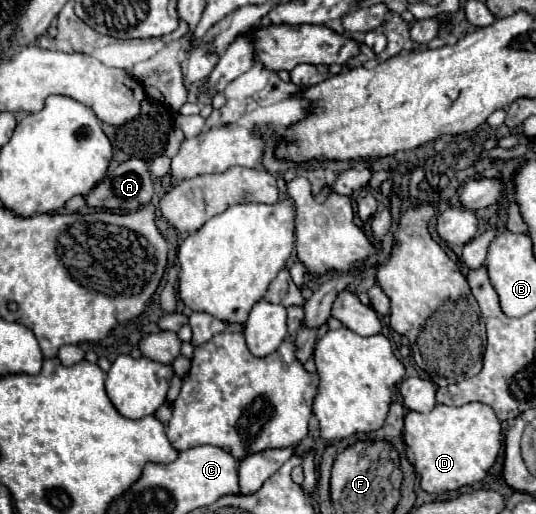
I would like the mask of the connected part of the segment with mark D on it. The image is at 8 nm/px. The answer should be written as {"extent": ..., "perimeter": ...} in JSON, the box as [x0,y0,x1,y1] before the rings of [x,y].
{"extent":[403,402,501,494],"perimeter":[[[469,402],[457,408],[437,404],[427,414],[409,412],[403,436],[413,452],[413,466],[421,476],[421,488],[431,494],[481,482],[501,452],[501,422],[493,408],[483,402]]]}

